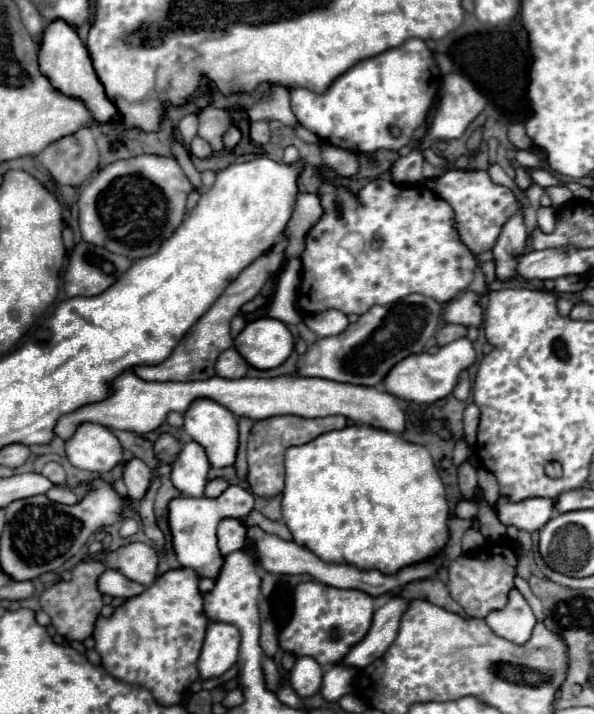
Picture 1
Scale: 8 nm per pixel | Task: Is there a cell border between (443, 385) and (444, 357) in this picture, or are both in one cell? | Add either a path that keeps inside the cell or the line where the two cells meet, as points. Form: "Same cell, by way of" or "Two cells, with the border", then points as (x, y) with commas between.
Same cell, by way of (447, 383)

